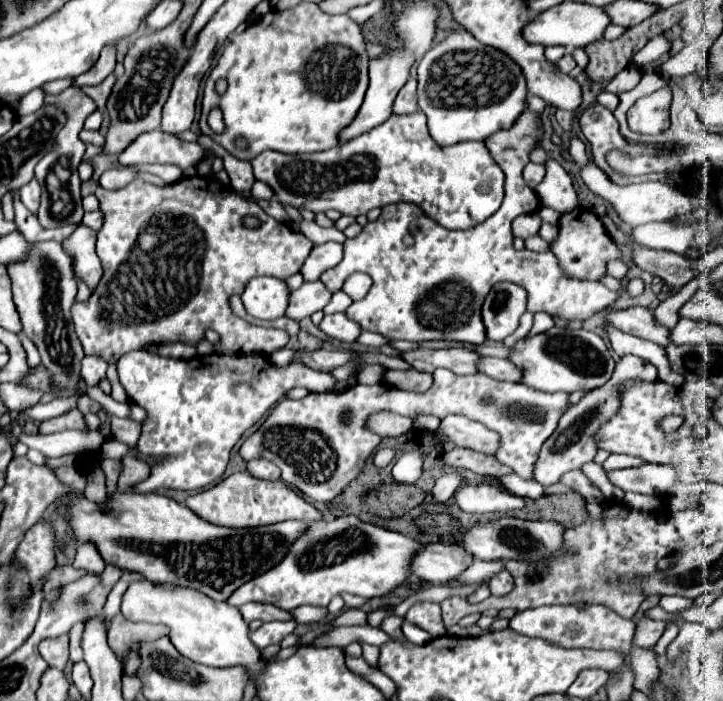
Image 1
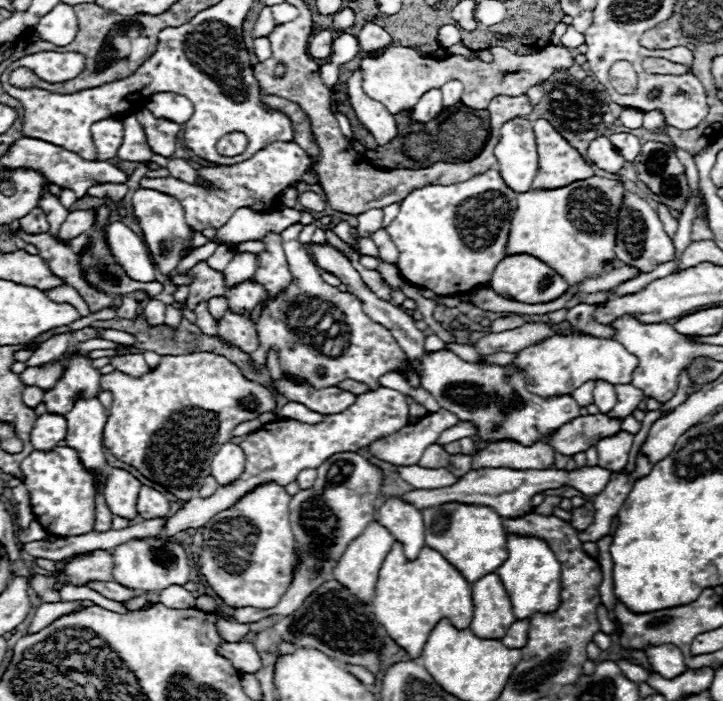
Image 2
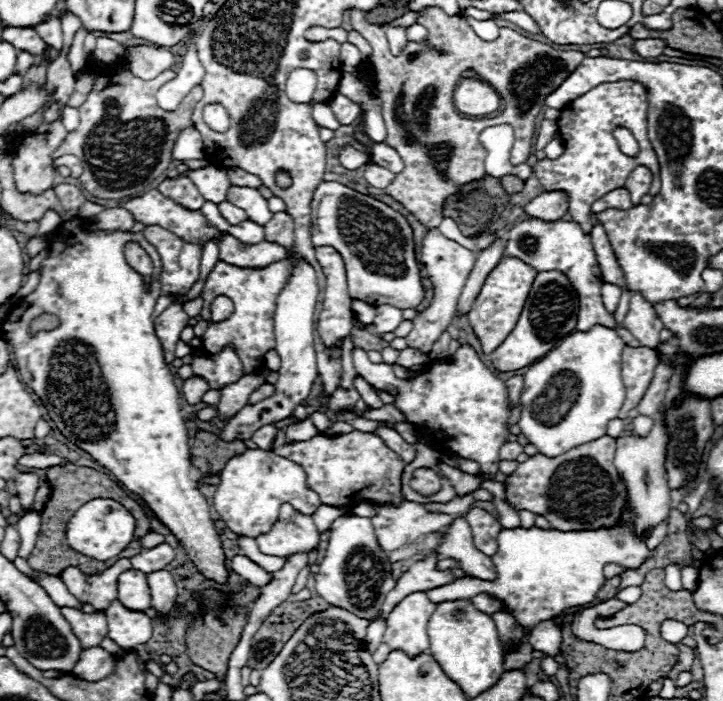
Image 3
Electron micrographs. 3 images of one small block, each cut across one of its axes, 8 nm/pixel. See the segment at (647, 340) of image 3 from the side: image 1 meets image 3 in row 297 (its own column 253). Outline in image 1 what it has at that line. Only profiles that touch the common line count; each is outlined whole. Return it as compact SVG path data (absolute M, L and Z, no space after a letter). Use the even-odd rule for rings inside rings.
M266 622L256 632L250 634L252 642L258 644L258 648L266 648L270 644L280 644L288 634L296 630L296 622Z

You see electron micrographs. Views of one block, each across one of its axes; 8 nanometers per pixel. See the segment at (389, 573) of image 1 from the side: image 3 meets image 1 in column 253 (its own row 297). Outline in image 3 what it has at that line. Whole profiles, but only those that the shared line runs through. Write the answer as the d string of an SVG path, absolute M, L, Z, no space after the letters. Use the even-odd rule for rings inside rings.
M526 218L518 224L514 224L508 230L508 240L506 240L506 254L516 256L536 268L538 272L544 270L560 270L568 274L572 286L576 288L580 296L580 312L578 312L578 332L588 332L592 326L608 326L616 328L616 320L612 314L606 312L600 296L600 286L602 286L602 272L596 262L596 254L592 248L590 236L586 236L576 222L566 222L566 220L556 220L556 222L544 222L538 218Z

